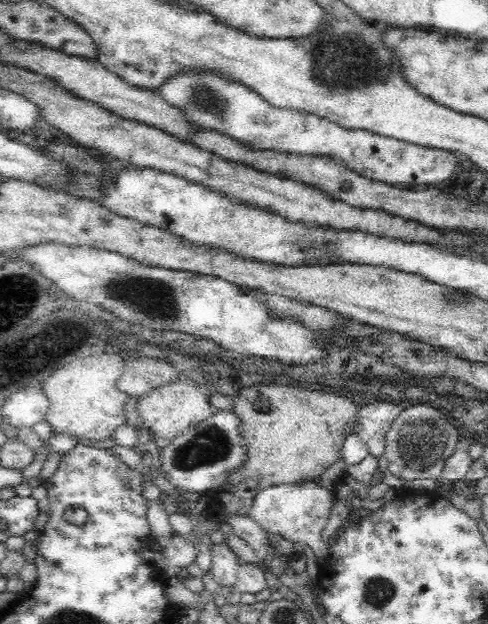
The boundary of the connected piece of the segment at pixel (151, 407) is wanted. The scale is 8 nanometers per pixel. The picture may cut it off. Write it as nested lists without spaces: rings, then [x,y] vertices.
[[[171,382],[162,385],[157,389],[152,389],[149,393],[138,398],[136,410],[139,413],[143,427],[151,434],[151,439],[175,439],[182,431],[188,427],[196,426],[203,420],[210,418],[215,410],[209,404],[207,395],[204,395],[190,382]]]

